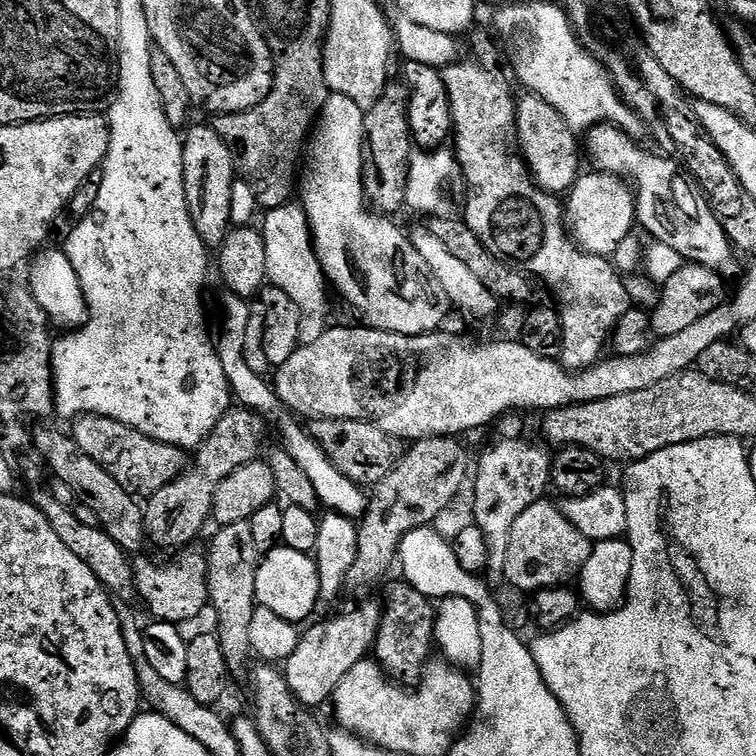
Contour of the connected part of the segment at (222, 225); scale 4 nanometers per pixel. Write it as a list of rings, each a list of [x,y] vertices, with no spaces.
[[[207,123],[197,128],[189,127],[183,137],[184,146],[184,189],[188,213],[194,222],[194,230],[198,230],[198,238],[210,250],[219,249],[221,242],[228,236],[233,227],[230,216],[230,196],[232,184],[238,180],[234,170],[234,162],[230,158],[230,150],[226,150],[226,142]]]

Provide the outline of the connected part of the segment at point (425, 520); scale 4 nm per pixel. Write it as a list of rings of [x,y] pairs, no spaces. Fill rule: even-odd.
[[[433,436],[415,441],[409,445],[404,455],[401,456],[394,470],[382,482],[373,485],[368,496],[367,509],[357,525],[359,530],[358,555],[356,555],[353,566],[350,566],[345,584],[349,591],[374,584],[380,579],[380,581],[383,581],[386,578],[384,576],[397,561],[401,538],[405,537],[410,530],[433,525],[436,516],[458,494],[458,489],[464,479],[466,466],[470,459],[470,454],[467,454],[460,442],[455,437],[445,436]]]

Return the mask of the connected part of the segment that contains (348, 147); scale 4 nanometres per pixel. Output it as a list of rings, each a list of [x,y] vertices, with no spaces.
[[[335,94],[329,95],[326,106],[320,112],[320,118],[316,121],[306,145],[306,159],[303,161],[302,175],[298,180],[298,200],[308,219],[308,231],[312,234],[312,244],[316,247],[316,257],[320,259],[320,265],[329,285],[334,286],[335,291],[337,288],[368,319],[365,320],[367,327],[376,328],[380,332],[386,332],[393,336],[421,336],[427,332],[437,331],[443,325],[440,323],[447,318],[448,311],[450,312],[448,295],[446,290],[442,290],[442,286],[438,286],[434,274],[430,274],[426,262],[418,254],[418,250],[414,250],[412,241],[406,235],[406,232],[403,232],[395,224],[397,221],[383,214],[377,214],[364,198],[364,187],[362,186],[362,170],[364,169],[364,114],[365,109],[360,108],[358,102],[354,102],[351,98]]]

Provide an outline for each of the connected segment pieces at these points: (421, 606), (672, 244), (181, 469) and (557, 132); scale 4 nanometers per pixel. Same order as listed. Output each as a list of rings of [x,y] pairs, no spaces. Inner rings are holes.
[[[396,578],[393,584],[385,583],[384,596],[382,595],[382,611],[380,613],[380,625],[378,626],[378,634],[374,645],[374,659],[389,676],[400,682],[408,682],[404,680],[419,681],[424,675],[425,668],[430,663],[430,655],[434,650],[434,637],[436,634],[436,608],[433,601],[427,596],[418,594],[418,590],[414,590],[414,586],[410,586],[402,578]]]
[[[610,124],[593,126],[584,139],[587,155],[589,152],[597,171],[627,178],[634,185],[637,223],[643,225],[657,243],[677,251],[683,261],[714,269],[725,279],[731,280],[739,275],[739,257],[735,249],[710,210],[699,184],[679,161],[662,154],[654,156],[640,148],[635,139]]]
[[[82,415],[75,417],[71,424],[70,435],[78,442],[79,449],[93,462],[98,462],[110,478],[115,478],[122,490],[137,498],[152,496],[162,490],[162,486],[178,479],[189,467],[190,456],[185,449],[158,442],[114,418]]]
[[[524,94],[524,97],[522,95],[519,97],[516,106],[514,140],[518,145],[519,155],[522,157],[532,179],[535,180],[536,185],[544,189],[545,192],[549,194],[567,193],[572,185],[576,183],[577,176],[581,175],[580,152],[582,156],[582,148],[579,143],[576,145],[576,140],[578,140],[577,133],[572,132],[570,126],[563,120],[562,114],[553,106],[547,105],[540,96]]]

